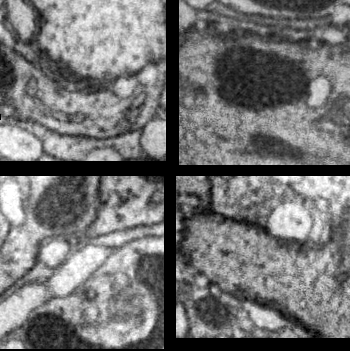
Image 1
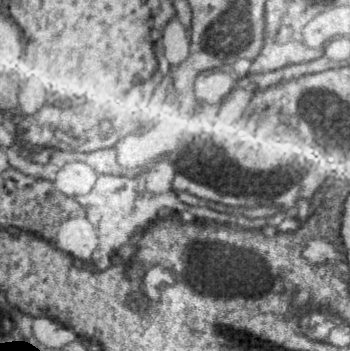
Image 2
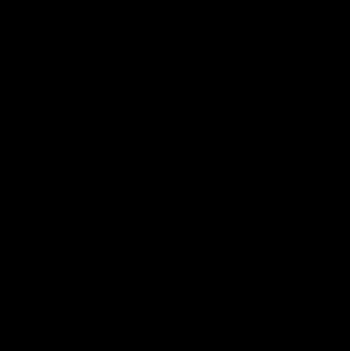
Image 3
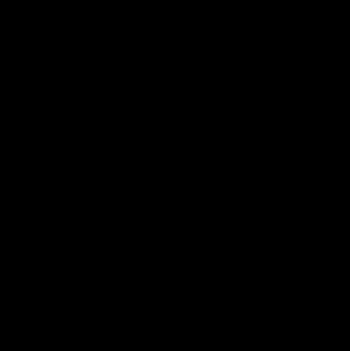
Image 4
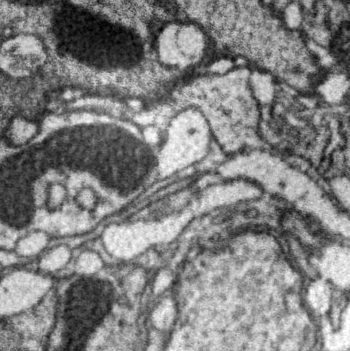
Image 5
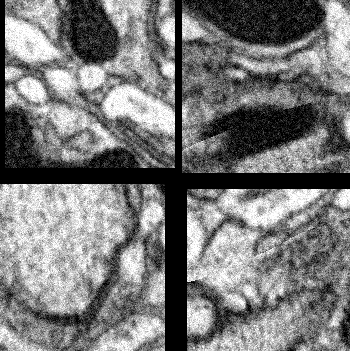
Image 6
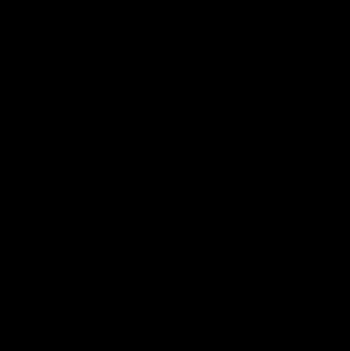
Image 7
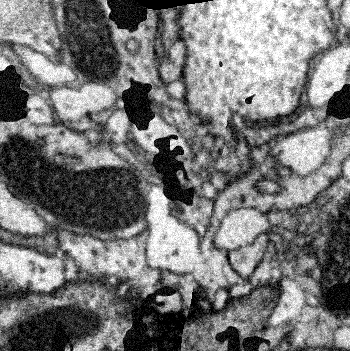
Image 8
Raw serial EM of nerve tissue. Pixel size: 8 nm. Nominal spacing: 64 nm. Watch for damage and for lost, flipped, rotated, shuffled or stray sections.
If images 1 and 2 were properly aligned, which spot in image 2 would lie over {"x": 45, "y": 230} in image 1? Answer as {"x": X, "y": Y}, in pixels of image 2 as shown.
{"x": 206, "y": 61}

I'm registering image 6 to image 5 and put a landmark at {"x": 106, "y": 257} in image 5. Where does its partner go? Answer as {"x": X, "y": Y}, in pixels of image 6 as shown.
{"x": 107, "y": 83}

